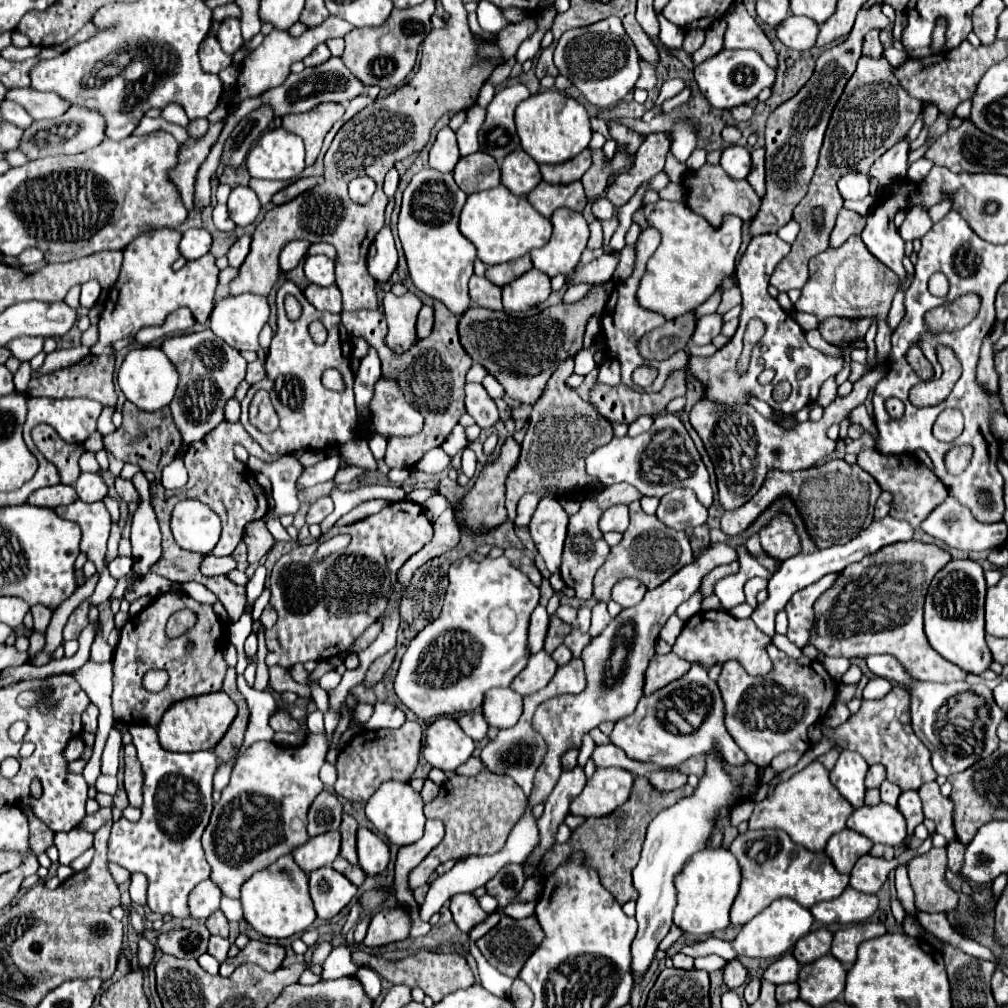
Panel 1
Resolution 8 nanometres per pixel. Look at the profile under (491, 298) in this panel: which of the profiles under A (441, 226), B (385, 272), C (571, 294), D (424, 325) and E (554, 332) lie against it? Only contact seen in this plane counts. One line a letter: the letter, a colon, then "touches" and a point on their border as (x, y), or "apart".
A: touches (468, 289)
B: apart
C: apart
D: apart
E: touches (486, 307)

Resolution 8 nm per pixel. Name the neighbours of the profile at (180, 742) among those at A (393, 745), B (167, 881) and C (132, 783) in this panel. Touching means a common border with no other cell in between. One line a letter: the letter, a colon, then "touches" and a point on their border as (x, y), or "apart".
A: apart
B: touches (177, 751)
C: apart

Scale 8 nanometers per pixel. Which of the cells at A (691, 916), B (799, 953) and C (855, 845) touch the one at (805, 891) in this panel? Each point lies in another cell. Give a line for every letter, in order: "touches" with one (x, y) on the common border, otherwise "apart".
A: touches (738, 886)
B: apart
C: touches (833, 864)

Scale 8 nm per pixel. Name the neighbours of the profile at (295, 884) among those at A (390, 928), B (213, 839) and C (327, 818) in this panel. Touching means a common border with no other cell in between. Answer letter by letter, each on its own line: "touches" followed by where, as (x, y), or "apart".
A: apart
B: touches (260, 869)
C: apart

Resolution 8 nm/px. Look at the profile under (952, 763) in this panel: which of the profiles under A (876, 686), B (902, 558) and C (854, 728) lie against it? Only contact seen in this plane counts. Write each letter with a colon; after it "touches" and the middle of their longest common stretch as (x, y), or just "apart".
A: touches (884, 677)
B: touches (909, 675)
C: touches (917, 735)

